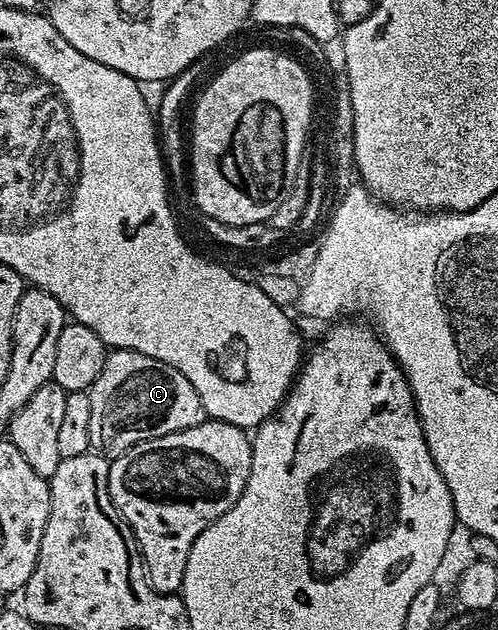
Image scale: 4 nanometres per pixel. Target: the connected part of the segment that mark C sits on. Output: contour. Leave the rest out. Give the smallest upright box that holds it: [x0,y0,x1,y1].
[89,349,205,459]

